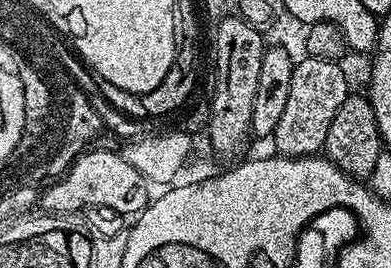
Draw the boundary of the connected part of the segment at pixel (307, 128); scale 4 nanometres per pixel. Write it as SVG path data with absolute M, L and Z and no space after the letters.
M313 56L302 59L294 63L287 107L279 117L279 126L275 126L271 137L271 143L277 147L274 149L282 156L311 156L320 153L325 147L327 130L330 129L335 112L351 93L349 80L340 68L340 63Z

